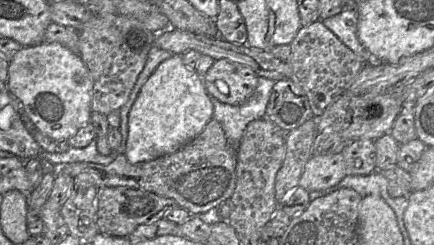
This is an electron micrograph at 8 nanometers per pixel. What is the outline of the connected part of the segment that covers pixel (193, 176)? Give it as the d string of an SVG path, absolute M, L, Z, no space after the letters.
M212 118L203 131L185 144L178 151L157 157L150 161L130 163L124 154L118 155L107 165L91 162L77 162L54 165L54 173L65 172L71 177L93 182L100 187L130 187L155 193L173 199L179 207L186 209L191 216L200 216L216 208L220 203L231 198L236 186L237 151L227 140L221 124Z

